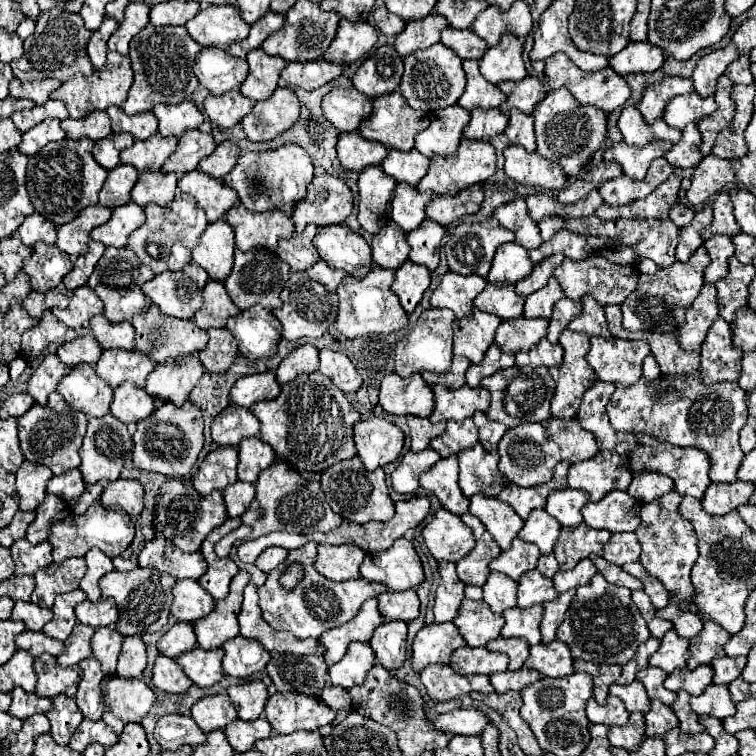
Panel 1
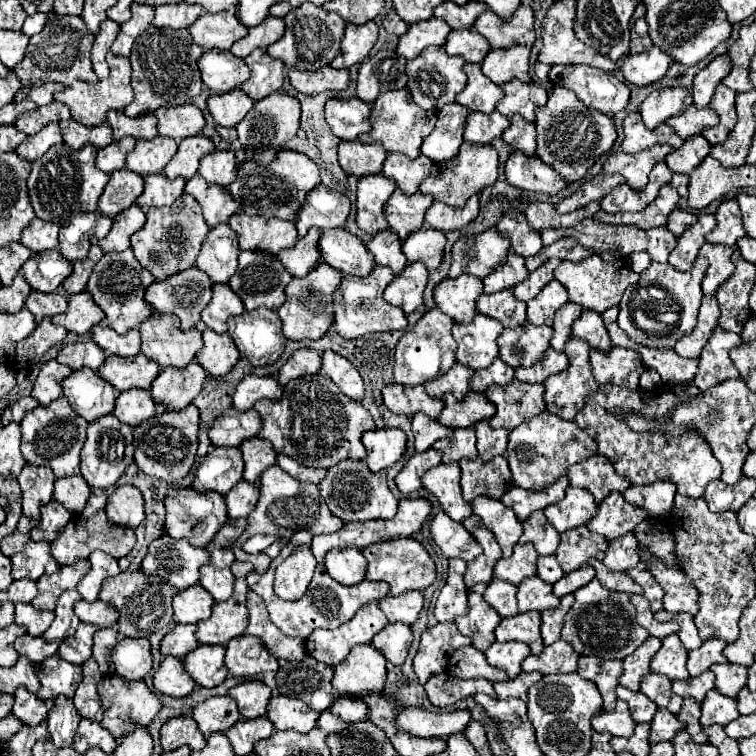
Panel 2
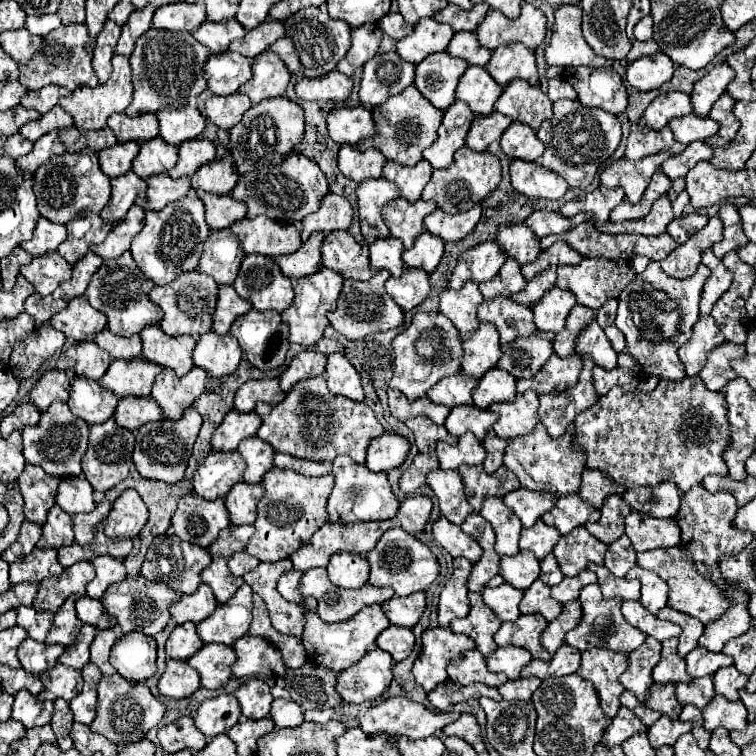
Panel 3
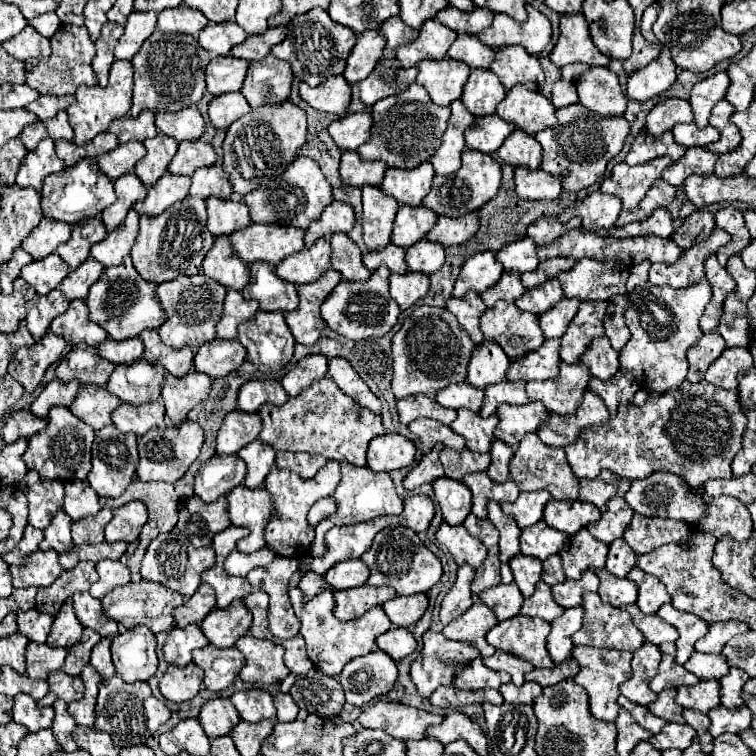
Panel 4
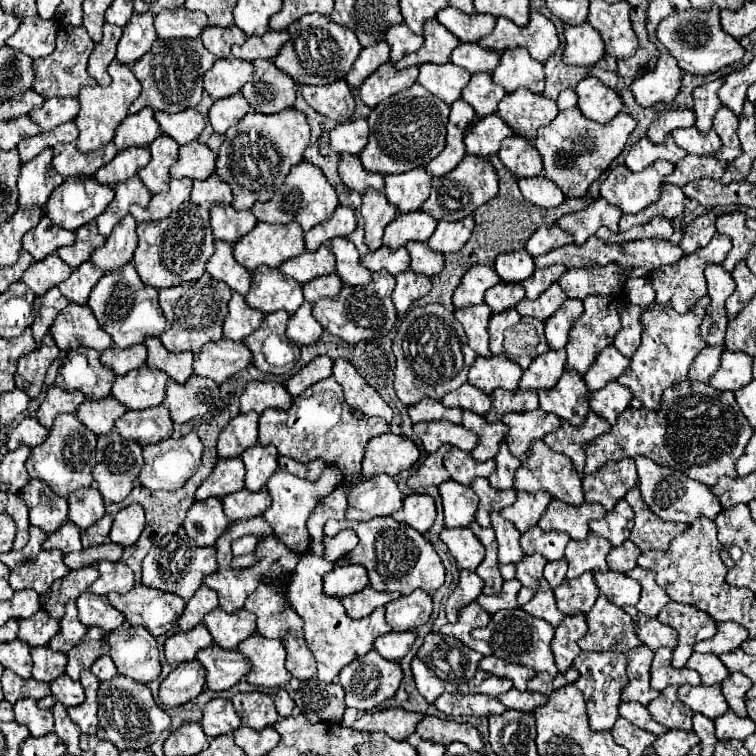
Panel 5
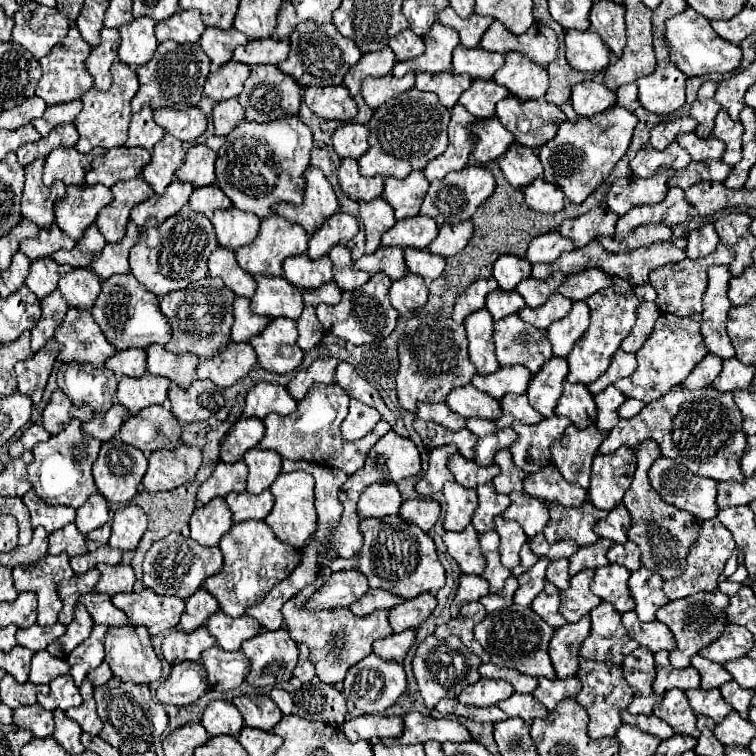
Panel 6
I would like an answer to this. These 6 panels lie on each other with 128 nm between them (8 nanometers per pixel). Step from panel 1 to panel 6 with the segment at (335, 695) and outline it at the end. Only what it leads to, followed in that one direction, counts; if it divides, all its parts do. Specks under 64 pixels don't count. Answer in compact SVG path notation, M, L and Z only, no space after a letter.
M358 716L342 724L342 730L350 742L358 740L368 740L368 742L378 742L386 738L398 738L402 732L402 718L392 718L392 716Z

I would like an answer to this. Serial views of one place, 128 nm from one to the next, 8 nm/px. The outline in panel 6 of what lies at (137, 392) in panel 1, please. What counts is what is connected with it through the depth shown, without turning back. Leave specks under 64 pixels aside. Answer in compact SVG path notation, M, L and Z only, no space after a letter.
M148 406L136 416L130 416L120 432L120 440L124 444L130 444L144 454L150 454L154 450L174 450L180 446L182 426L172 414L170 408L162 406Z

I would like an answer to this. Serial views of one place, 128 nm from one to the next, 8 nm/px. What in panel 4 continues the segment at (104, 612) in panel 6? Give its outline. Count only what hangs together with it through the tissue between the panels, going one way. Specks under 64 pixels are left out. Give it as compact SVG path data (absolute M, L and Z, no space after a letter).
M78 592L74 598L74 612L82 626L96 630L104 638L112 638L118 634L118 622L108 620L102 612L102 602L92 598L88 592Z

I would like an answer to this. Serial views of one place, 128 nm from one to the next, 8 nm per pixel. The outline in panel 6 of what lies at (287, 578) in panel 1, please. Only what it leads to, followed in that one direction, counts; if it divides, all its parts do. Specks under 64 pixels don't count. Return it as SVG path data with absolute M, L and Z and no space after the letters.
M320 571L318 578L304 588L298 596L288 600L282 606L282 616L284 616L284 628L290 632L290 638L298 644L306 644L310 654L308 658L312 660L316 668L316 676L320 682L326 684L336 684L344 680L344 674L350 666L372 654L372 642L378 638L388 638L392 636L392 628L388 624L388 610L376 610L368 616L356 616L348 608L334 608L334 610L314 610L308 612L302 608L304 600L315 592L323 584L323 571Z

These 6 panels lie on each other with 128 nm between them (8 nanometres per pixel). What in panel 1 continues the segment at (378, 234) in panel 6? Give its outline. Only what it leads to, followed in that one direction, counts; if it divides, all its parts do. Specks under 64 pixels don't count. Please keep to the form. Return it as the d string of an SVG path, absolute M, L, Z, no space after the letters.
M368 166L358 178L358 222L360 226L376 234L384 224L388 224L386 204L392 196L396 180L384 174L380 166Z

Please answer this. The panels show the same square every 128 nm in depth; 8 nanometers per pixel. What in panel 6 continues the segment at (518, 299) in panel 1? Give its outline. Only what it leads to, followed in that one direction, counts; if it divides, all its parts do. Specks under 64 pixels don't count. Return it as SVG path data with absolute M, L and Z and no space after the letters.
M508 316L494 324L496 358L502 366L522 364L532 374L540 372L546 360L552 358L552 348L546 330L524 324L520 316Z

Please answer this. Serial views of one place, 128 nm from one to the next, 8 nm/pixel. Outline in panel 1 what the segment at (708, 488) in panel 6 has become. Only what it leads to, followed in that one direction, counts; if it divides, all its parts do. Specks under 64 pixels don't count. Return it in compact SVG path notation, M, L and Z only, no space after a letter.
M644 472L644 474L634 474L634 480L630 482L626 492L638 502L650 502L650 500L660 500L672 490L674 490L672 478Z

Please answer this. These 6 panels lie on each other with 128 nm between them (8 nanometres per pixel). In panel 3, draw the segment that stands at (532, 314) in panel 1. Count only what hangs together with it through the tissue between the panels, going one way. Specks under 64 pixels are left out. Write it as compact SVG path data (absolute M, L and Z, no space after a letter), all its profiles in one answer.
M558 286L552 288L552 292L546 292L544 300L540 300L540 304L532 308L536 328L540 332L560 332L574 304L576 304L576 298L570 292L560 290Z

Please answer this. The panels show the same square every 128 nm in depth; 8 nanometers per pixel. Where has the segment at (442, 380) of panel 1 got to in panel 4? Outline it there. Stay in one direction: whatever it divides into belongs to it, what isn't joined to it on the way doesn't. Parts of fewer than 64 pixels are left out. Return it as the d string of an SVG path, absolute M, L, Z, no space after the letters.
M460 382L460 384L452 384L444 390L440 390L436 394L436 402L446 406L446 408L468 408L472 412L480 412L482 404L484 404L484 390L480 388L472 388L468 382Z

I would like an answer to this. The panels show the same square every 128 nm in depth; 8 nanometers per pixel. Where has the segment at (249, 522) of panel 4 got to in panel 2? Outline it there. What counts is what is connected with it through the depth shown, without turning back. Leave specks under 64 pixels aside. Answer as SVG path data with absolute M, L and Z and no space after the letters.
M240 480L224 498L230 518L246 518L258 502L258 486Z

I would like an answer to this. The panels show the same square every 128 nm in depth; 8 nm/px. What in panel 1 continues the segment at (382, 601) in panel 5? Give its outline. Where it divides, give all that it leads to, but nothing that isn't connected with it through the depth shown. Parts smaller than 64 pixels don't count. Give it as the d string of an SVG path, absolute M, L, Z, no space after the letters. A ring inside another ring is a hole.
M308 542L302 548L289 551L286 560L278 568L268 573L268 580L264 586L258 586L258 596L260 596L260 608L262 608L262 618L274 628L274 630L284 630L294 634L296 638L320 638L322 632L342 626L344 622L352 620L356 612L360 610L362 602L368 598L376 598L384 592L388 592L388 586L378 584L378 582L368 582L364 578L358 580L348 580L344 584L330 582L322 574L316 572L314 562L316 562L316 544ZM292 562L304 564L304 580L300 582L300 588L294 592L284 592L278 584L280 572ZM328 608L328 610L324 610Z

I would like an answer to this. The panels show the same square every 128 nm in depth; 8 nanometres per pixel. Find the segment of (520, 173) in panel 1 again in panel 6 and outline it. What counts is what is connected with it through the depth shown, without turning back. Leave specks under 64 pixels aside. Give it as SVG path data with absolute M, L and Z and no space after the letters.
M536 178L532 184L528 184L524 188L524 198L532 210L542 214L560 212L566 204L564 192L560 192L556 184L548 184L544 178Z

